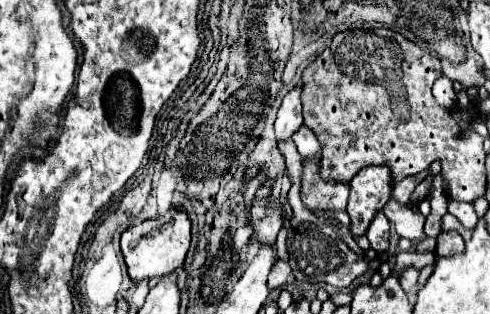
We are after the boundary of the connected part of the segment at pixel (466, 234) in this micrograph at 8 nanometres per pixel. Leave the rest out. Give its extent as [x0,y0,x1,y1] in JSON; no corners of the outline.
[441,213,474,242]

